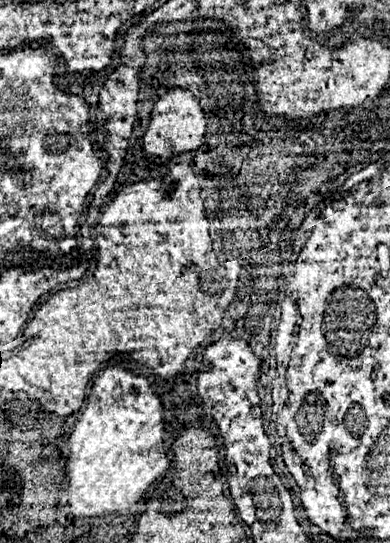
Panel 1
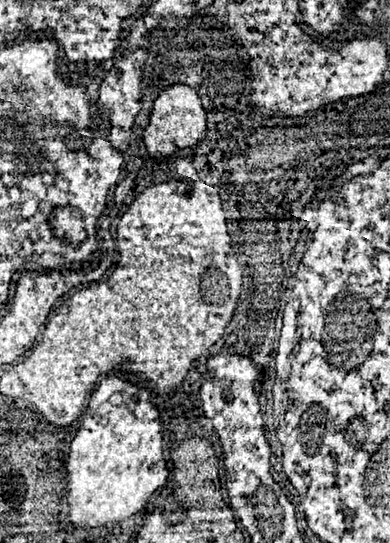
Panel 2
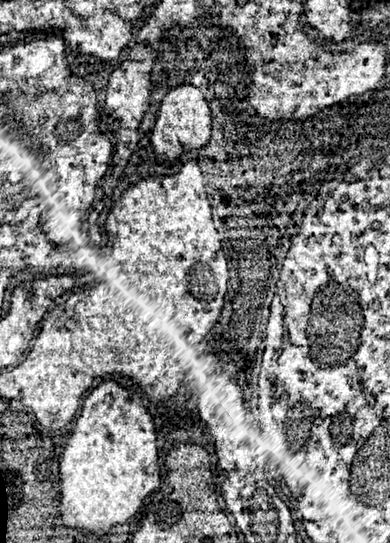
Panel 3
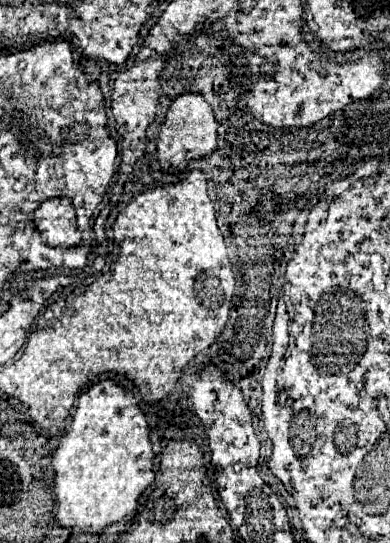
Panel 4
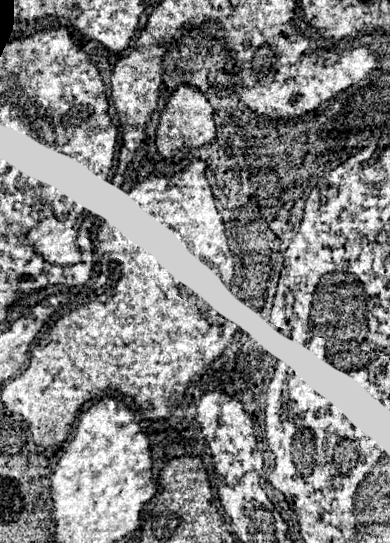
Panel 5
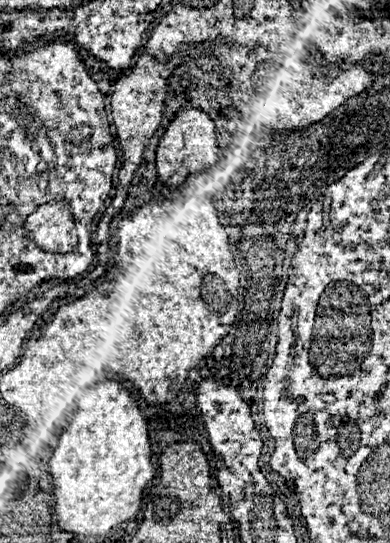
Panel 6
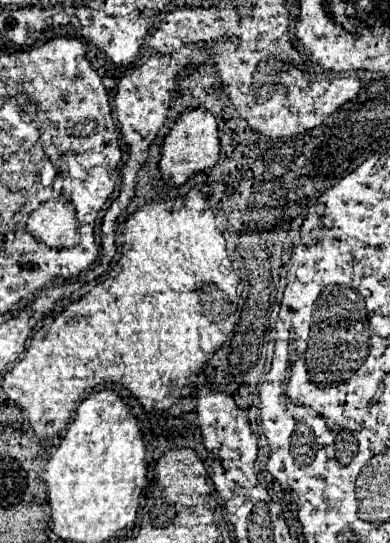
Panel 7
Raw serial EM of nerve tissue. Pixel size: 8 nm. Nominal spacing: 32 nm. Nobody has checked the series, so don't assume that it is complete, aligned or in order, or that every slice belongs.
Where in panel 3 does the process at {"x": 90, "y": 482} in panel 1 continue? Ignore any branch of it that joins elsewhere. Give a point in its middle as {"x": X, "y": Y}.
{"x": 110, "y": 464}

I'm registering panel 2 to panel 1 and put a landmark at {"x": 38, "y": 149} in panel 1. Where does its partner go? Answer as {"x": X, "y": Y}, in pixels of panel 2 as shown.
{"x": 57, "y": 148}

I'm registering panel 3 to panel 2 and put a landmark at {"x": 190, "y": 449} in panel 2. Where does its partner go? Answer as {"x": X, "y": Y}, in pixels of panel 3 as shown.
{"x": 184, "y": 451}

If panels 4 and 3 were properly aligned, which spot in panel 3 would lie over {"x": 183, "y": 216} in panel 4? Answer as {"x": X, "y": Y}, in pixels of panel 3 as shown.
{"x": 179, "y": 211}

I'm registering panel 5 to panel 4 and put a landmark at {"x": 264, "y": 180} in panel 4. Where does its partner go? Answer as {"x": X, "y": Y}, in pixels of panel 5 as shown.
{"x": 263, "y": 165}

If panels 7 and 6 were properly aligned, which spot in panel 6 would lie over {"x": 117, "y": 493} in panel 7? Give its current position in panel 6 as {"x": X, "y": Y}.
{"x": 120, "y": 489}

